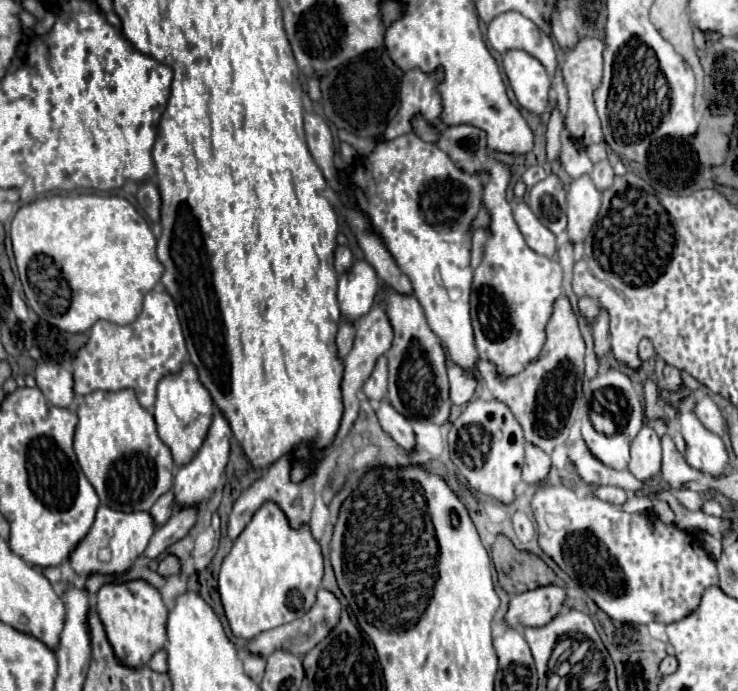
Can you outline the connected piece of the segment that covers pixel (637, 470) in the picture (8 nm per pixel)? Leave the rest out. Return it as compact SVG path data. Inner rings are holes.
M644 425L636 435L636 439L632 441L628 469L636 479L650 481L660 473L660 461L662 461L660 437L652 427Z

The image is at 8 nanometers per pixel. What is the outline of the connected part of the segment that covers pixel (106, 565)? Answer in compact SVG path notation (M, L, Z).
M100 505L96 511L96 521L92 523L88 535L72 549L68 563L76 571L76 575L84 575L84 577L92 573L102 573L102 575L124 573L136 561L136 557L144 553L154 531L156 531L156 525L150 513L146 511L122 513L106 505Z

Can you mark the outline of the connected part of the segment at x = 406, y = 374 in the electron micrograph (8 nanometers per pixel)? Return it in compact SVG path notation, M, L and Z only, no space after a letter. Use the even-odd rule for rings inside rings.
M386 291L384 297L388 319L394 327L394 341L388 359L388 401L400 415L406 419L426 419L434 425L448 423L450 417L450 399L448 399L448 377L446 377L446 353L428 327L422 305L414 295L400 295Z

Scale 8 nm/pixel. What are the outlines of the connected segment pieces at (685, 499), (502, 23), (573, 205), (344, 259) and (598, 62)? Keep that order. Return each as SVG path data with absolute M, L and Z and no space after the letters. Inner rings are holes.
M680 489L680 491L676 491L674 495L676 495L676 499L678 499L686 509L690 509L690 511L700 511L700 509L702 509L702 497L700 497L700 493L690 491L690 489Z
M516 11L498 15L490 21L486 37L494 51L504 53L506 49L522 49L536 57L546 67L548 75L554 75L558 63L554 41L524 15Z
M588 175L572 181L568 189L568 227L570 243L580 243L592 231L596 215L600 211L600 193Z
M338 245L336 247L336 255L334 255L334 265L336 265L336 273L342 275L350 265L352 265L352 253L348 247Z
M592 37L592 39L582 39L572 51L564 53L562 77L568 89L568 111L564 125L580 149L586 149L592 143L602 141L600 119L596 115L596 107L592 99L594 89L600 85L600 77L602 77L602 51L604 51L604 37Z

